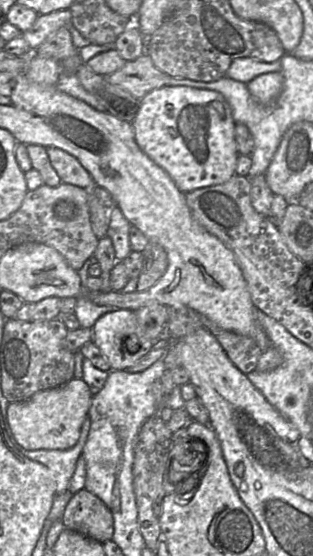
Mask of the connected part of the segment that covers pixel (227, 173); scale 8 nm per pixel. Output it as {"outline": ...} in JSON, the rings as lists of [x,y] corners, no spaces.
{"outline":[[[164,86],[149,92],[140,100],[136,117],[131,122],[139,148],[164,169],[183,193],[223,184],[236,174],[239,152],[231,108],[218,92],[188,86]]]}

